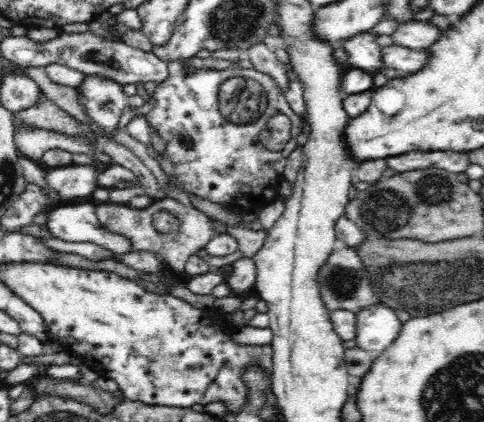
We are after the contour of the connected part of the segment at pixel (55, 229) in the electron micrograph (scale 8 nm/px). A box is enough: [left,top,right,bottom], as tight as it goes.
[45,202,131,253]

